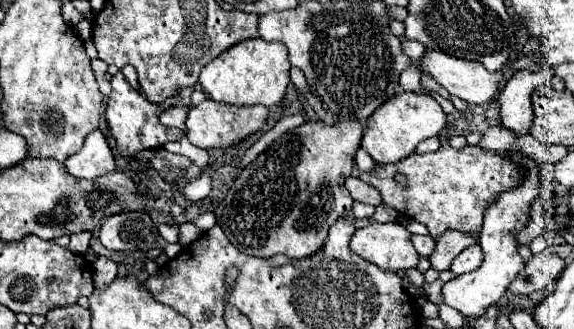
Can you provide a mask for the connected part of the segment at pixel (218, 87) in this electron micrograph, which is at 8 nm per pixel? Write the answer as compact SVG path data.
M250 38L236 46L230 46L228 50L224 50L224 54L206 64L200 74L200 84L212 100L236 106L248 104L274 106L284 98L288 82L290 82L290 62L286 58L284 44L264 42L262 38Z

